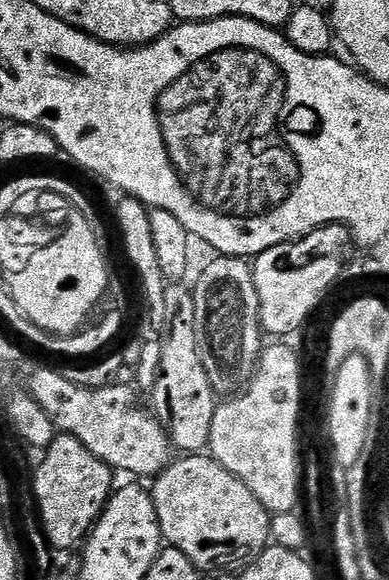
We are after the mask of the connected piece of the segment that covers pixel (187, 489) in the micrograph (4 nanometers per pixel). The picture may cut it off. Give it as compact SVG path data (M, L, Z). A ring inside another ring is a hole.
M211 456L179 458L170 461L151 486L162 539L198 564L221 562L244 550L260 552L266 549L271 542L271 515L259 504L251 488Z

